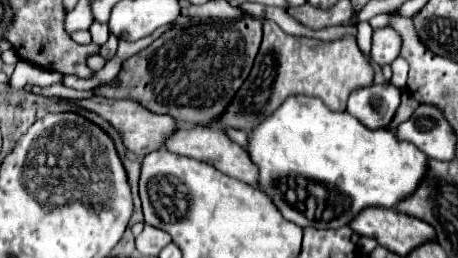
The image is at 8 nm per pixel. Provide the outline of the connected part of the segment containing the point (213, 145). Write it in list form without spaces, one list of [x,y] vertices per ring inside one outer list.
[[[192,126],[192,128],[178,128],[178,132],[174,132],[168,140],[166,140],[166,150],[174,152],[174,154],[182,154],[206,164],[212,164],[214,168],[218,168],[220,172],[224,172],[226,176],[232,176],[240,182],[246,182],[250,186],[258,186],[258,168],[254,168],[254,162],[250,160],[246,148],[238,146],[236,142],[232,142],[226,134],[218,134],[220,130],[216,128],[202,128],[202,126]]]

